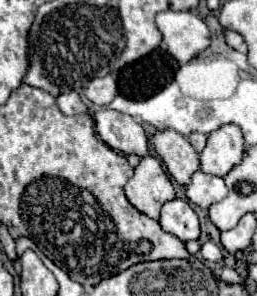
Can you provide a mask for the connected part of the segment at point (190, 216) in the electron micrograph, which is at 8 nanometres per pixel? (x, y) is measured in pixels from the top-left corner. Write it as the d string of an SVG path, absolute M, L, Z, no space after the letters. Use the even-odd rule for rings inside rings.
M174 198L162 206L160 214L160 226L168 234L174 234L182 242L186 240L198 240L200 236L200 222L196 212L190 208L188 202Z

